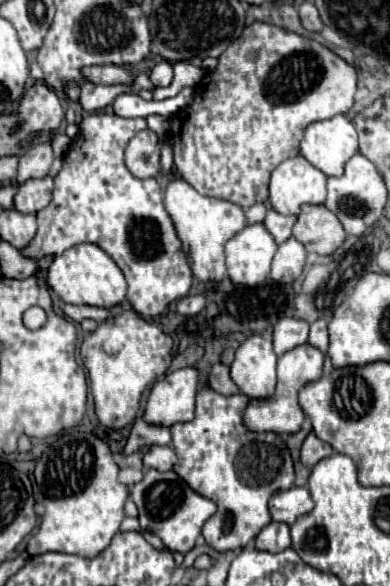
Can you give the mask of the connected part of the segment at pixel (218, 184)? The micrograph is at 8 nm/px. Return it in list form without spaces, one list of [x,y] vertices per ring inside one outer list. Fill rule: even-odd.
[[[255,21],[251,23],[249,27],[245,27],[245,31],[241,33],[239,39],[235,39],[219,57],[219,65],[205,75],[205,83],[199,83],[195,87],[195,93],[193,93],[193,101],[177,113],[177,117],[171,117],[171,123],[173,123],[173,129],[169,131],[169,143],[173,147],[173,155],[175,155],[175,169],[179,173],[181,179],[185,179],[187,183],[191,183],[191,187],[195,187],[201,195],[207,195],[207,197],[215,197],[215,199],[225,199],[225,201],[231,201],[243,209],[255,205],[255,203],[265,203],[267,201],[267,185],[269,185],[269,175],[271,171],[285,159],[291,159],[295,155],[299,155],[299,141],[303,137],[303,131],[309,123],[313,121],[323,121],[323,119],[329,119],[337,113],[347,113],[353,105],[353,97],[355,97],[355,89],[357,89],[357,73],[355,69],[343,61],[339,55],[335,55],[331,49],[327,49],[325,45],[313,41],[313,39],[307,39],[307,37],[301,37],[297,33],[291,33],[283,27],[277,27],[277,25],[267,25],[267,23],[261,23],[261,21]]]

